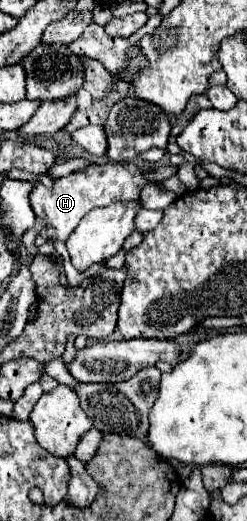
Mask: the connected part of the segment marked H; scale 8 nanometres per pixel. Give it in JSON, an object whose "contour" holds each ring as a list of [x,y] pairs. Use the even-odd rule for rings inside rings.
{"contour":[[[104,163],[104,165],[88,165],[80,171],[74,171],[66,177],[60,177],[54,181],[52,187],[44,187],[42,183],[34,183],[34,189],[30,191],[30,207],[36,215],[36,219],[44,225],[42,237],[66,241],[74,227],[80,223],[80,219],[96,209],[106,207],[114,201],[138,201],[142,187],[148,183],[148,179],[142,175],[142,171],[132,163]]]}

